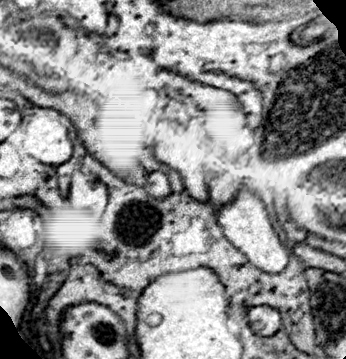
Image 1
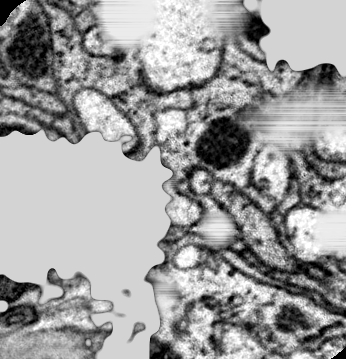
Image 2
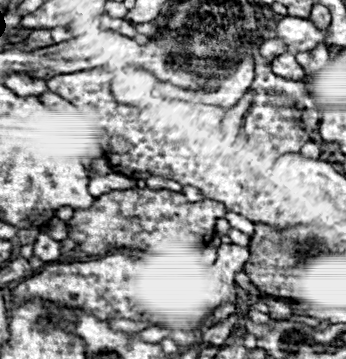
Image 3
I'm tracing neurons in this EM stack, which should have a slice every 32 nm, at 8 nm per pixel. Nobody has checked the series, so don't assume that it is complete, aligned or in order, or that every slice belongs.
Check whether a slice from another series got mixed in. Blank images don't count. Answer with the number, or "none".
3

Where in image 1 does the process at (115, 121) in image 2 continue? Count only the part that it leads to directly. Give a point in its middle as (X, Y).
(243, 220)

